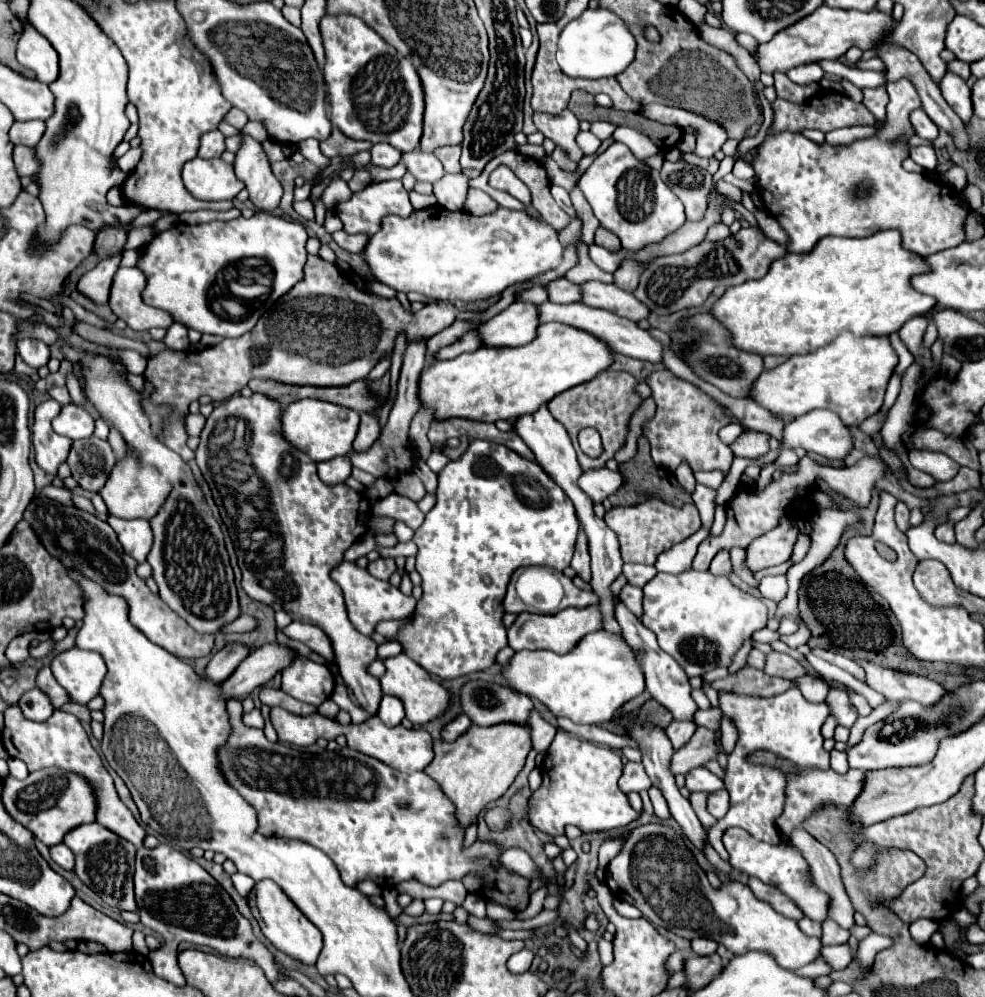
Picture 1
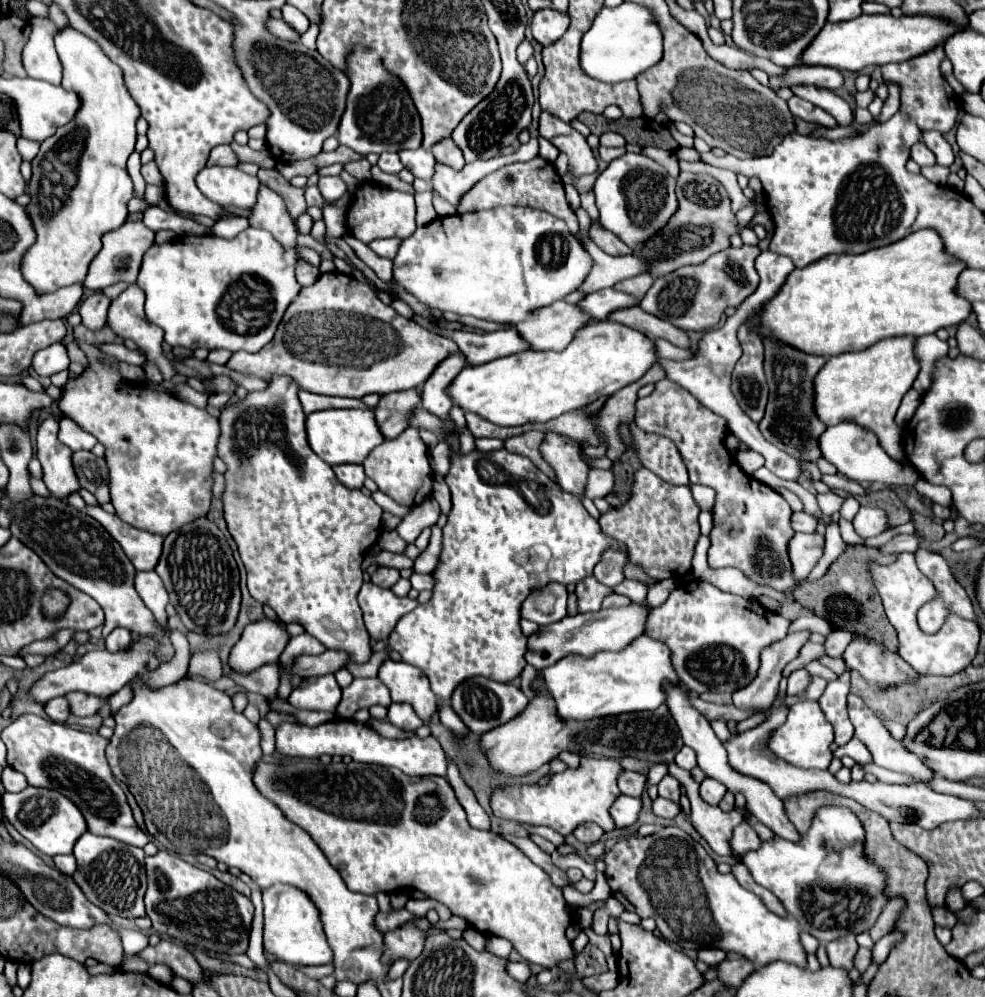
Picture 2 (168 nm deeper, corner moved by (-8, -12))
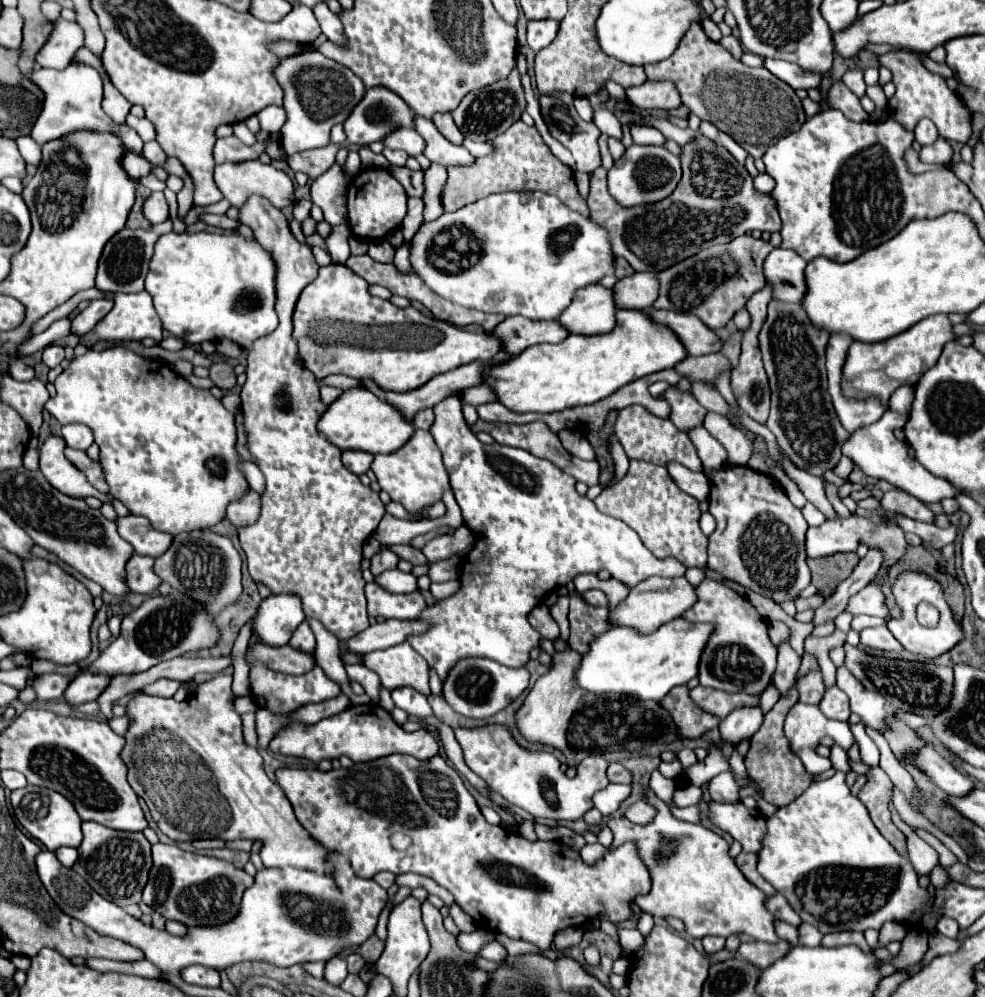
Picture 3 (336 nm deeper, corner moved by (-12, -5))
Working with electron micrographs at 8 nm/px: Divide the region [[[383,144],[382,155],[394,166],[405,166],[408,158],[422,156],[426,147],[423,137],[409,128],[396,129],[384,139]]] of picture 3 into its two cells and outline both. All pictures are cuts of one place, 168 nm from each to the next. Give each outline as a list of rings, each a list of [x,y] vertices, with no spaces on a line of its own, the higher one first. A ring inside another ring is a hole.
[[[399,128],[390,133],[383,141],[384,147],[407,153],[408,158],[422,156],[425,152],[425,140],[417,131]]]
[[[389,147],[383,148],[382,155],[385,156],[385,159],[389,161],[390,165],[394,166],[405,166],[408,160],[407,153],[401,152],[400,150],[389,149]]]

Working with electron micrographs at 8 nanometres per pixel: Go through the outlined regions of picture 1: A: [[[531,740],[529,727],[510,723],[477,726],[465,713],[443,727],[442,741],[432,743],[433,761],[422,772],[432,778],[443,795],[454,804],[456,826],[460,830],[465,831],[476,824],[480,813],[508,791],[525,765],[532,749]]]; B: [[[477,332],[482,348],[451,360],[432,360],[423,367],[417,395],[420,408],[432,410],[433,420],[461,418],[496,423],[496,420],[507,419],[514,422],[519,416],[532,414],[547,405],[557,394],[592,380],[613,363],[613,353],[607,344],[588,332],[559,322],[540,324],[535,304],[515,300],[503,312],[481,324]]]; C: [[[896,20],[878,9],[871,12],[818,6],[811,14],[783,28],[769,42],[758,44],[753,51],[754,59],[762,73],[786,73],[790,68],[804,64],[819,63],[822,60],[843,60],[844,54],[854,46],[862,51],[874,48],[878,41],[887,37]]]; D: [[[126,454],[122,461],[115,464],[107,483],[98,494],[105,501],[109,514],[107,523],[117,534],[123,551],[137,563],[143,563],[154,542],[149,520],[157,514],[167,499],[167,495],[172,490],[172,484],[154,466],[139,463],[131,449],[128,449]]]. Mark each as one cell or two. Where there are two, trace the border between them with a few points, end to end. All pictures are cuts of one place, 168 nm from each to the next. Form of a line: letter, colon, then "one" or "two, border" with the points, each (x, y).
A: two, border (472, 724), (453, 741), (442, 741)
B: two, border (540, 324), (536, 329), (534, 337), (523, 345), (482, 347)
C: one
D: two, border (109, 515), (125, 519), (143, 518), (148, 521)

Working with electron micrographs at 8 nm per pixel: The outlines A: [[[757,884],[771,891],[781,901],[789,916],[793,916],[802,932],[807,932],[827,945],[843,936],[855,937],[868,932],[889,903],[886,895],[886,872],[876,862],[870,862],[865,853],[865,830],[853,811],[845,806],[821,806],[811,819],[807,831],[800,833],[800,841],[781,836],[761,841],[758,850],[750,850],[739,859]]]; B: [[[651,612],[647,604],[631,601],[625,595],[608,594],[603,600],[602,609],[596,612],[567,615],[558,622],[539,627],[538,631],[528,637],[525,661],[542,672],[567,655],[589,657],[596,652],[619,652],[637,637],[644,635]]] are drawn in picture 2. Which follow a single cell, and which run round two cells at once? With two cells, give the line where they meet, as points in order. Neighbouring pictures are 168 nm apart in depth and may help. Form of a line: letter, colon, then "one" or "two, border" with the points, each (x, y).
A: one
B: two, border (631, 601), (623, 606), (602, 609)

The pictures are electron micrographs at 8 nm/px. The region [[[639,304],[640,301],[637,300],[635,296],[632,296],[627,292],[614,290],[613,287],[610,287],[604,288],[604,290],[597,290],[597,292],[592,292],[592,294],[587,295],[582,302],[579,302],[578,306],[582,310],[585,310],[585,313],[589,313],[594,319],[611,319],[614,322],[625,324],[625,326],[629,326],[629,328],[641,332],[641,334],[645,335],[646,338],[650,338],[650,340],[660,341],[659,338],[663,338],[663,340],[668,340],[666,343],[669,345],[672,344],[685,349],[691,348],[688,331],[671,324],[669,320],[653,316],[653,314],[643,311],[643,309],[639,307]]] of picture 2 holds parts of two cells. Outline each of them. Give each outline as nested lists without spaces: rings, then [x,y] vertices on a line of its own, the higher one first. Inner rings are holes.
[[[610,287],[592,292],[582,302],[579,302],[578,306],[582,310],[585,310],[585,313],[589,313],[594,319],[606,320],[609,319],[611,313],[617,310],[631,308],[639,304],[640,301],[635,296]]]
[[[639,305],[617,310],[610,314],[609,319],[641,332],[650,340],[660,341],[659,338],[663,338],[663,340],[668,340],[666,343],[669,345],[691,348],[688,331],[671,324],[669,320],[643,311]]]

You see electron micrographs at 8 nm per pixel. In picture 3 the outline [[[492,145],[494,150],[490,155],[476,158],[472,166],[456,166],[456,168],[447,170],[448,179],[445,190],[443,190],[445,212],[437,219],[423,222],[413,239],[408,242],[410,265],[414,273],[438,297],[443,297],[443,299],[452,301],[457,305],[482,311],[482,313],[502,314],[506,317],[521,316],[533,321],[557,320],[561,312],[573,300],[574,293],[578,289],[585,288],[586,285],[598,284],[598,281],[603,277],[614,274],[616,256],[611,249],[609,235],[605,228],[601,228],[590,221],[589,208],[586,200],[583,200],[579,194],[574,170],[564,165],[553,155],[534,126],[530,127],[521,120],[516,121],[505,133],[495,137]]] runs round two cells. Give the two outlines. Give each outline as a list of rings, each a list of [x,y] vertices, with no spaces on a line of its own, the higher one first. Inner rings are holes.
[[[521,120],[516,121],[505,133],[495,137],[492,145],[494,150],[490,155],[476,158],[472,166],[456,166],[447,170],[448,179],[443,190],[445,212],[457,211],[496,193],[542,191],[558,197],[579,215],[590,215],[586,200],[579,194],[574,170],[553,155],[534,126],[530,127]]]
[[[542,191],[496,193],[474,201],[461,209],[457,209],[457,211],[443,212],[437,219],[423,222],[417,233],[413,236],[413,239],[408,242],[408,247],[412,270],[438,297],[443,297],[447,301],[468,307],[468,309],[482,311],[482,313],[502,314],[502,316],[506,317],[521,316],[533,321],[557,320],[561,312],[573,300],[574,293],[578,289],[585,288],[586,285],[598,284],[598,281],[603,277],[614,274],[616,261],[616,256],[611,249],[609,235],[605,228],[595,225],[593,221],[590,221],[590,217],[583,217],[583,215],[579,215],[576,211],[572,211],[558,197],[549,195],[549,193],[543,193]]]

